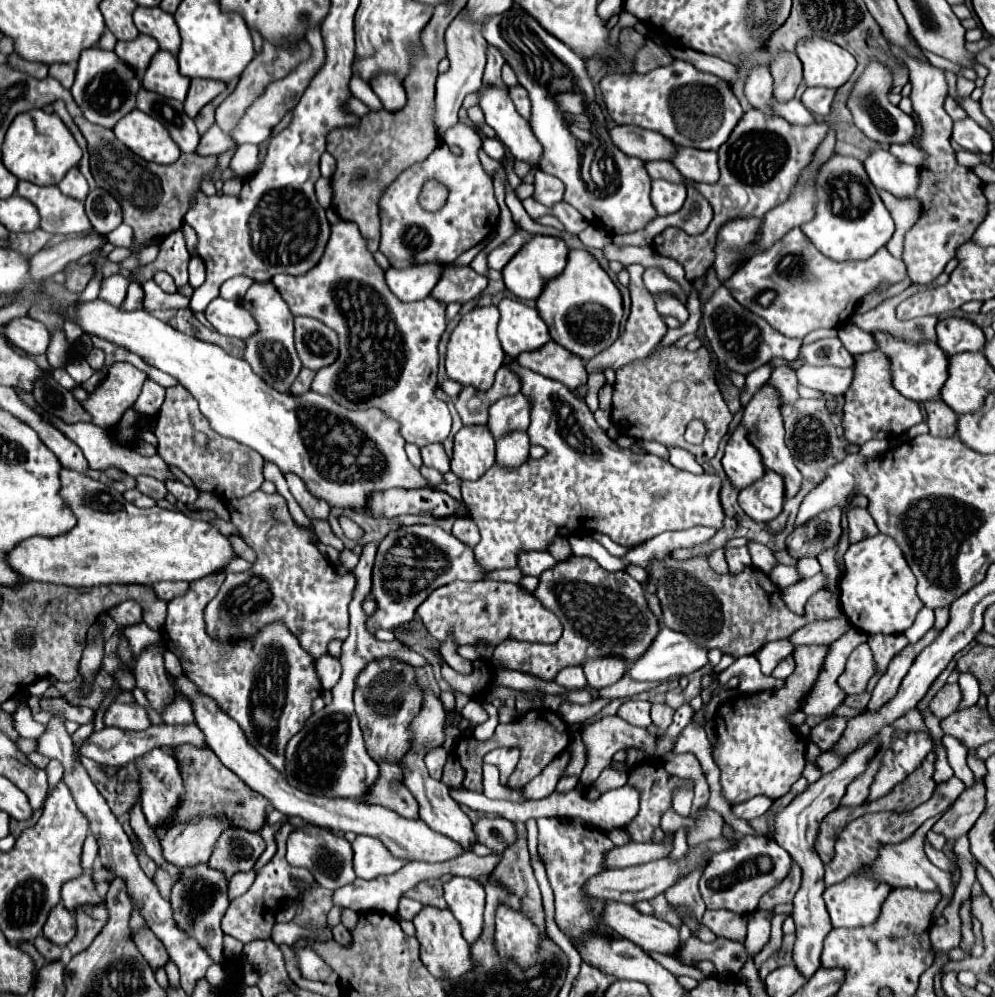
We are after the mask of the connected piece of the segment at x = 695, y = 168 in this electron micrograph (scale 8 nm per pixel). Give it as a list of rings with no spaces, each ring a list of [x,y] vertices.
[[[677,146],[677,156],[671,162],[687,180],[705,184],[715,184],[719,180],[717,152]]]

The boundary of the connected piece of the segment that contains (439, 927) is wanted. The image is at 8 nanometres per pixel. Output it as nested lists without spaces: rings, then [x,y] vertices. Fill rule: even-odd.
[[[425,906],[415,916],[413,924],[417,928],[417,940],[421,944],[421,960],[437,980],[457,980],[477,968],[477,962],[471,956],[471,948],[461,934],[461,926],[449,910]]]

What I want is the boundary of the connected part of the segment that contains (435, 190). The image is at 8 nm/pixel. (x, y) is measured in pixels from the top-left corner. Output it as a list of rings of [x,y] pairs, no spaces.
[[[427,180],[421,190],[419,200],[425,210],[437,212],[439,208],[443,208],[443,204],[447,200],[447,188],[437,180]]]

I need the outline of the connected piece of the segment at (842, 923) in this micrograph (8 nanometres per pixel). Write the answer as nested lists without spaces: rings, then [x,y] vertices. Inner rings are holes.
[[[851,876],[825,890],[823,898],[833,928],[857,928],[873,924],[891,888],[871,878]]]

